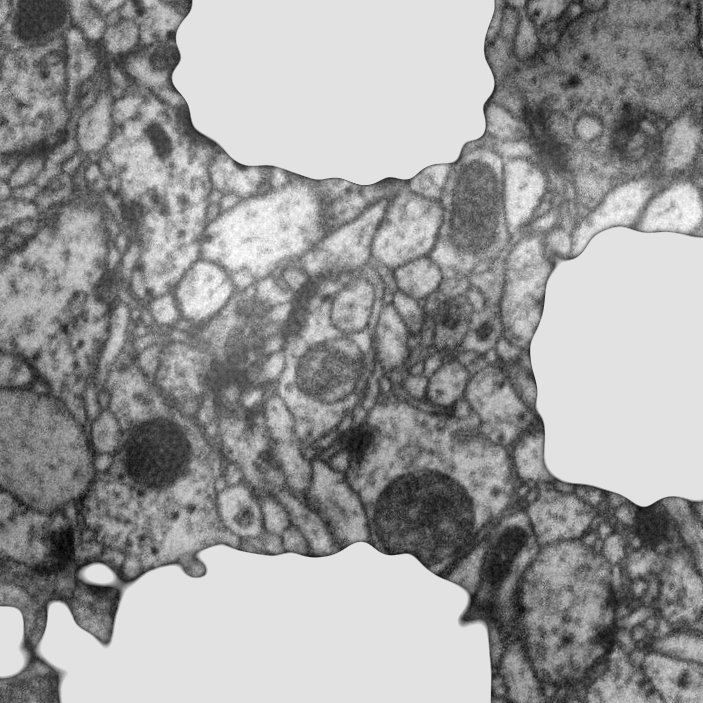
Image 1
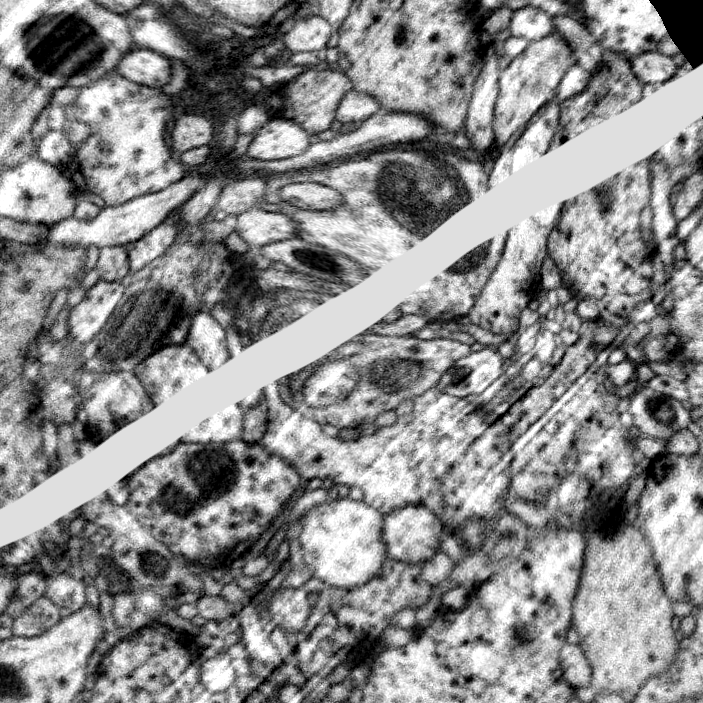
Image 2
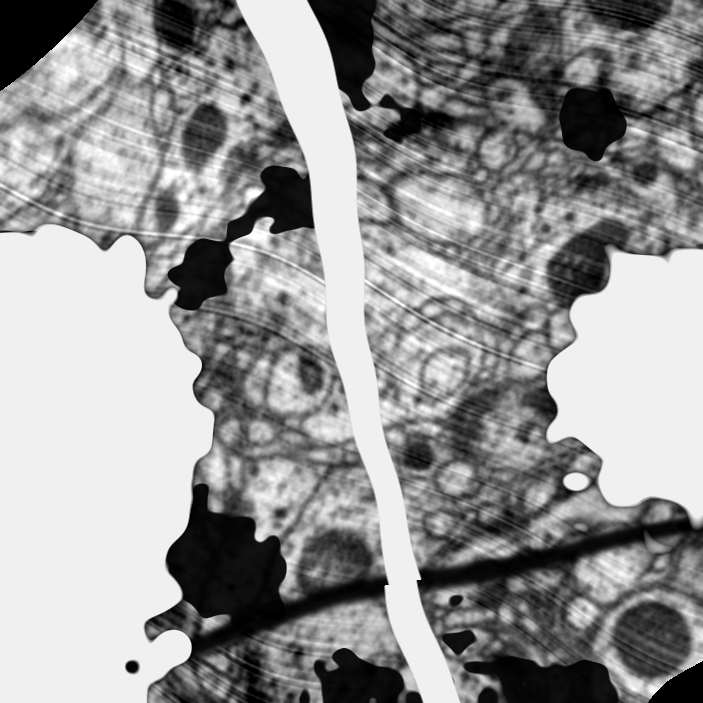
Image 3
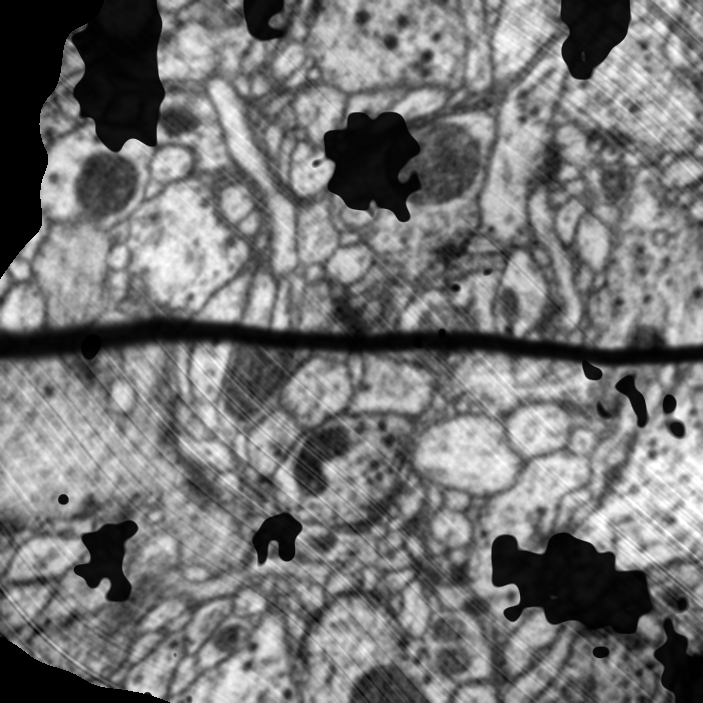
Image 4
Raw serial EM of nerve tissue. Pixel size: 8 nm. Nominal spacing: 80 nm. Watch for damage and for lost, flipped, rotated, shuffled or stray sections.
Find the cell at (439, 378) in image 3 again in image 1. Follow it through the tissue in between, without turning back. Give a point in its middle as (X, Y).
(353, 310)

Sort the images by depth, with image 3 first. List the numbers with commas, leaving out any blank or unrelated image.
3, 2, 4, 1

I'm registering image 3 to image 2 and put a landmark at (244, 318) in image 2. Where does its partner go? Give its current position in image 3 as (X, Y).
(484, 387)

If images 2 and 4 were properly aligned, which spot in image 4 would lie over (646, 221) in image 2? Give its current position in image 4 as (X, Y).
(674, 48)

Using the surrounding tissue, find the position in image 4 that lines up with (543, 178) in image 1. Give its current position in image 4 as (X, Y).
(184, 372)

